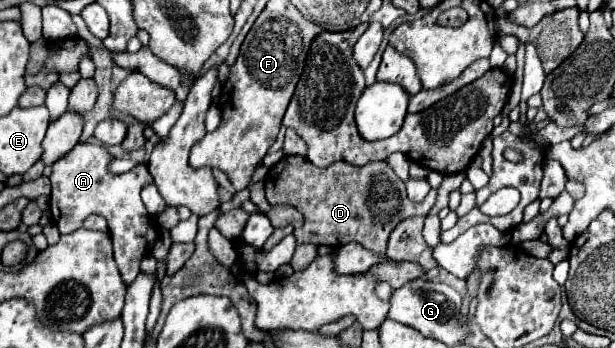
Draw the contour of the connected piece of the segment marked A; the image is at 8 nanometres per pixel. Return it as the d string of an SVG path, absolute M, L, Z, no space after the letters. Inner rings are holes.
M77 143L65 157L53 163L53 173L51 173L53 191L51 191L49 207L53 213L51 215L53 223L57 225L61 235L77 231L83 225L83 221L93 213L103 215L109 223L109 231L115 241L115 261L119 265L121 277L125 285L131 285L139 275L141 259L153 251L159 239L157 221L153 221L153 217L147 213L139 197L141 187L147 181L151 181L151 175L143 163L131 169L129 173L121 173L121 175L111 173L107 165L109 165L109 155L106 148Z

